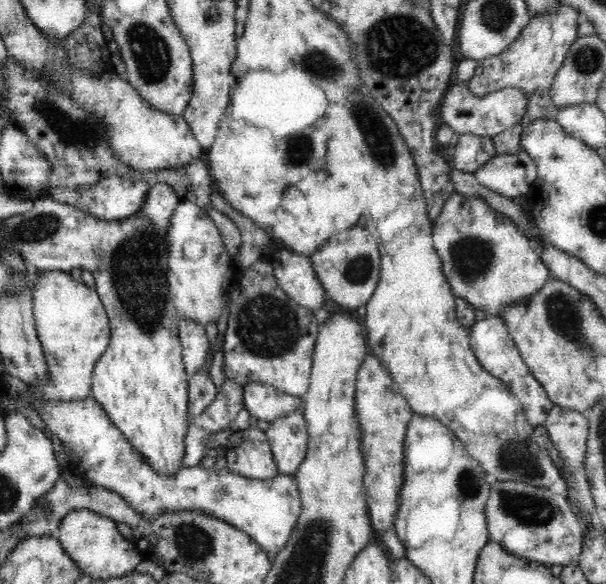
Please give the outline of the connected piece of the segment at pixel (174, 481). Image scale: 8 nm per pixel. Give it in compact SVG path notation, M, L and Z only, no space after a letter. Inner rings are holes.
M91 395L82 400L75 401L44 401L39 399L33 403L34 408L38 411L42 421L44 421L57 434L62 441L63 446L71 449L76 456L74 469L80 472L84 477L95 483L97 486L105 487L123 496L127 503L131 504L137 512L141 512L141 516L149 518L158 518L164 511L183 511L183 510L199 510L205 514L211 514L221 520L236 527L239 531L243 531L250 535L253 541L259 544L271 555L277 555L283 551L301 511L301 498L297 480L292 474L279 474L273 479L249 479L243 475L237 475L228 469L221 471L211 471L206 467L191 466L177 470L174 474L159 474L157 470L153 470L149 463L141 461L137 463L139 467L129 470L129 461L133 461L133 457L137 457L138 452L135 451L121 430L111 422L111 418L107 417L103 406Z

